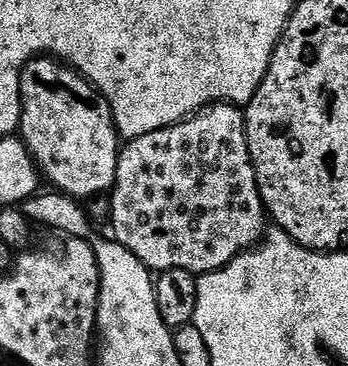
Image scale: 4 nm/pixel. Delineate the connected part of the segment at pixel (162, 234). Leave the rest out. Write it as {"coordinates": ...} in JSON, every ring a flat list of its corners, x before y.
{"coordinates":[[210,103,208,107,202,107,197,114,190,115,182,123,164,127,155,133,147,133,138,139,128,140,120,148,117,157,117,172,111,198,113,200,109,203,109,215,113,218,112,238,122,243,127,249,131,249,131,253,135,253,135,257,139,257,139,261,143,261,143,265,147,265,150,271,160,273,171,269,187,269,192,275,200,277,223,269,234,257,257,246,264,239,267,230,267,212,265,204,261,201,259,185,245,136,244,110,236,103]]}

